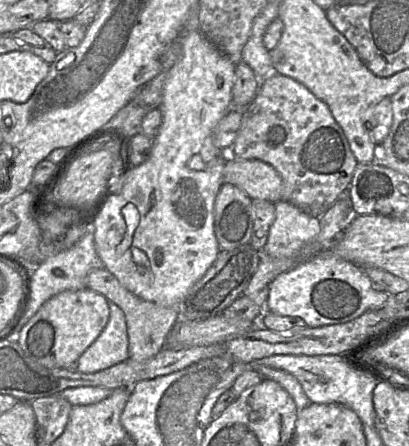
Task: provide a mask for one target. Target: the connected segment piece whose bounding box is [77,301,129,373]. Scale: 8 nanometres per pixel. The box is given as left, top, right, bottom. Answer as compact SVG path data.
M109 301L110 317L97 339L77 360L77 370L94 373L129 358L127 324L123 310Z

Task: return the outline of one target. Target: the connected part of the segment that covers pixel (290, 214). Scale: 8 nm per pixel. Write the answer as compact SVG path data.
M285 200L275 203L275 219L261 254L273 257L296 255L318 236L320 217L314 217Z

